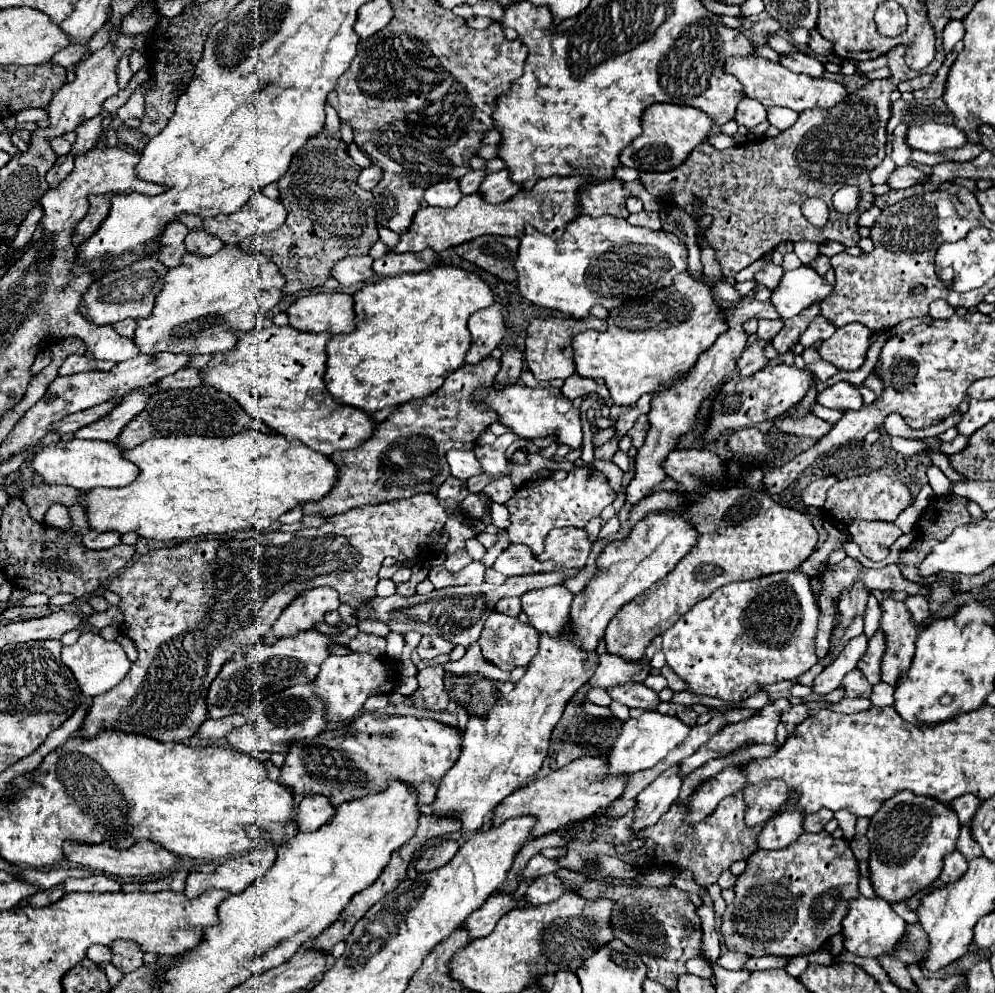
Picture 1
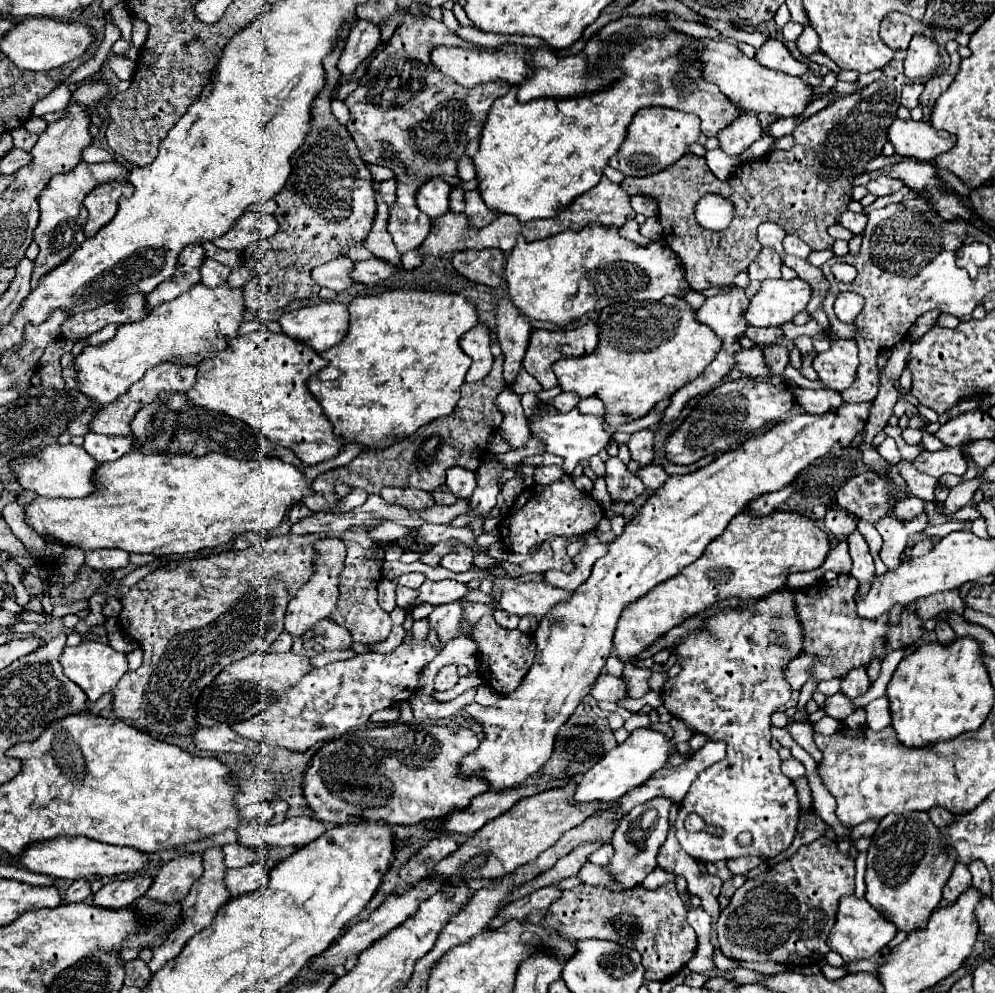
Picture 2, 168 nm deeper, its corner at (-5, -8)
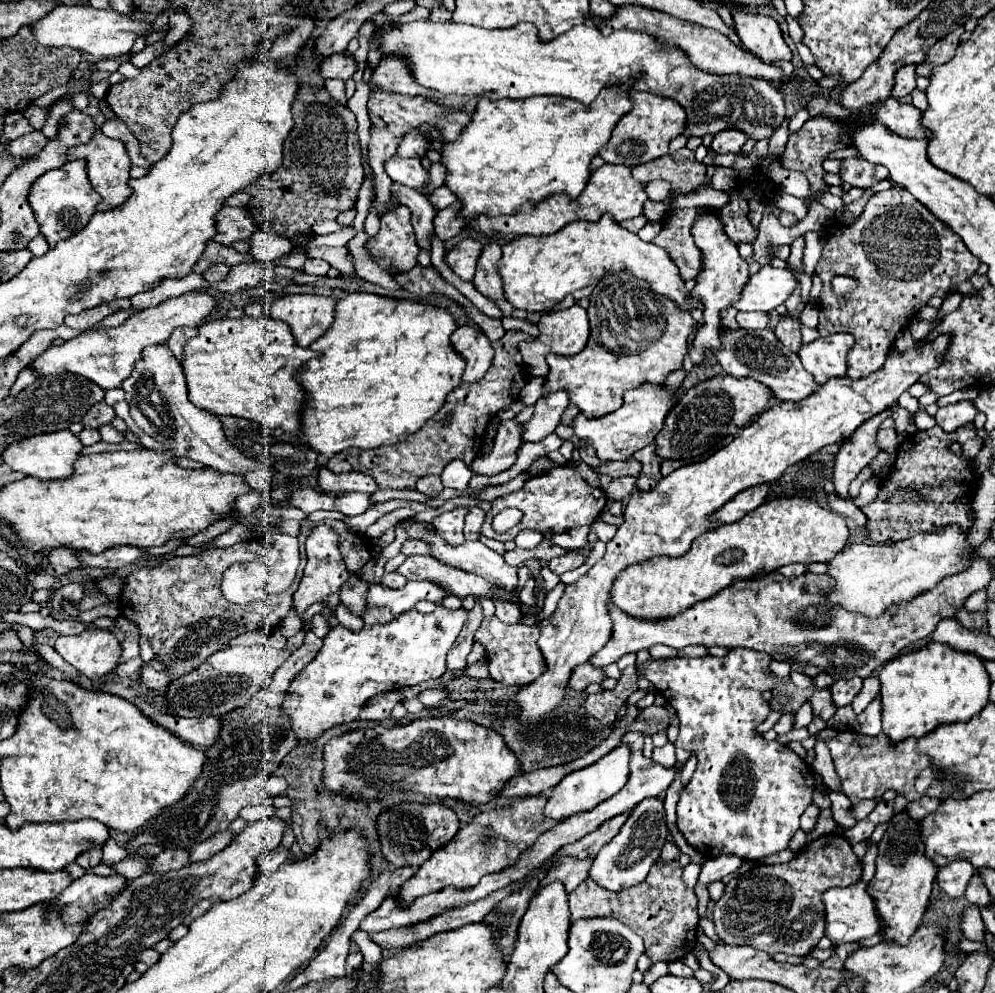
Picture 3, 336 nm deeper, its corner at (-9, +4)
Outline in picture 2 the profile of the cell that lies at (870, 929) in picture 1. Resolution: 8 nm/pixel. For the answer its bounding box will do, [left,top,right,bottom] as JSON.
[829,896,897,962]

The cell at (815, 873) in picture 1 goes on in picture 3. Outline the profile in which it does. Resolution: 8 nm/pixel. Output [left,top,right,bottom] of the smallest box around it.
[713,834,861,956]

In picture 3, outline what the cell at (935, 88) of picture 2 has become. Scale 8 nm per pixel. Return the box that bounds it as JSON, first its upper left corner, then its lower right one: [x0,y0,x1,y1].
[917,28,963,78]

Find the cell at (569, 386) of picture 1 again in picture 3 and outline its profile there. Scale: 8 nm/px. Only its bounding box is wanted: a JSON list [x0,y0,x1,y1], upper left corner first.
[521,390,569,442]

